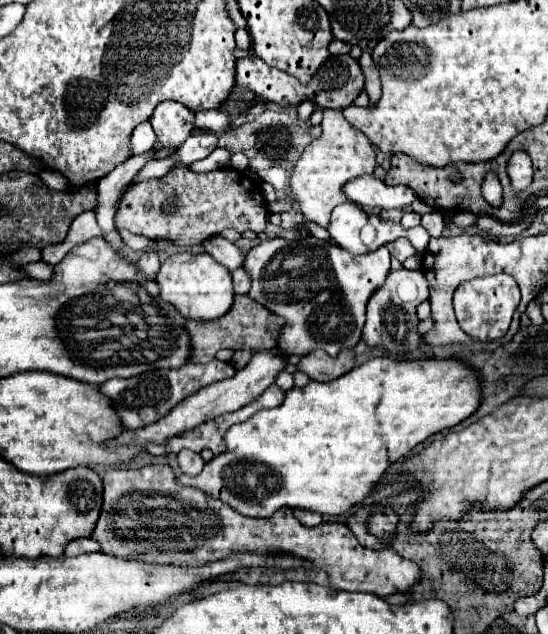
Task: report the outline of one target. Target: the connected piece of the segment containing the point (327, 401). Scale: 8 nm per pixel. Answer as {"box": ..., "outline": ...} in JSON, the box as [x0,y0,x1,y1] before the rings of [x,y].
{"box":[181,357,479,517],"outline":[[[377,357],[331,383],[311,381],[303,389],[293,387],[287,391],[283,405],[257,411],[247,421],[233,425],[225,435],[229,451],[213,457],[199,477],[183,477],[181,483],[225,501],[247,517],[271,517],[285,505],[315,513],[343,515],[375,489],[395,461],[429,435],[457,425],[457,419],[467,419],[479,405],[479,373],[459,359],[395,361],[391,357]]]}

